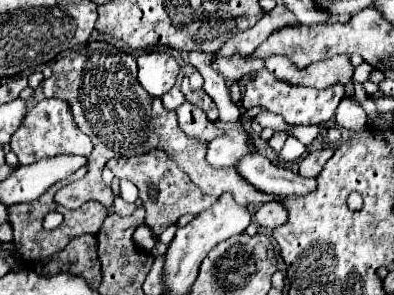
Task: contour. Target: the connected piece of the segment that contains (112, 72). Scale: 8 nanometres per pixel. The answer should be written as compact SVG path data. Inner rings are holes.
M92 42L82 50L68 50L58 58L52 66L52 76L42 82L42 90L46 98L60 98L68 102L72 110L72 118L76 126L92 138L94 150L88 158L88 174L80 182L72 182L60 188L54 194L54 202L64 208L80 208L90 200L102 202L106 208L112 206L114 194L110 186L102 182L102 168L110 158L122 156L138 156L152 148L164 150L188 176L190 180L206 194L222 196L232 194L234 202L240 206L248 204L266 204L266 202L282 202L284 196L272 196L256 190L250 182L246 182L236 168L214 168L206 162L206 142L188 138L176 120L174 110L166 110L162 100L150 98L136 80L136 60L130 54L116 50L106 42Z

